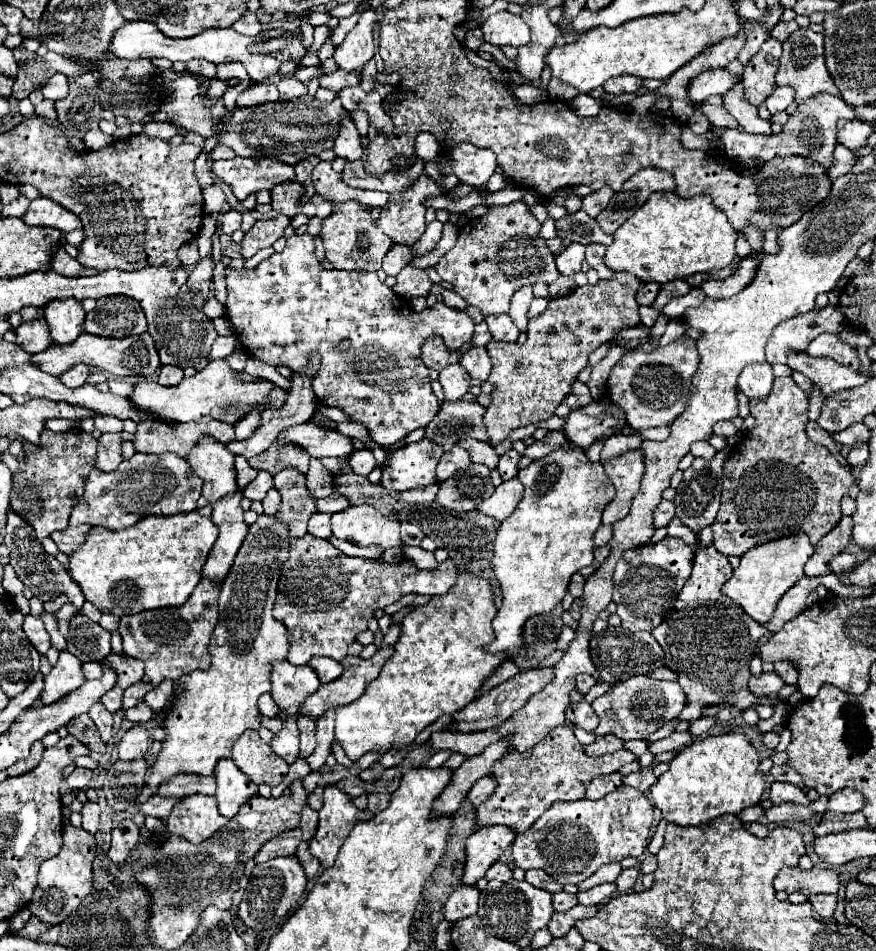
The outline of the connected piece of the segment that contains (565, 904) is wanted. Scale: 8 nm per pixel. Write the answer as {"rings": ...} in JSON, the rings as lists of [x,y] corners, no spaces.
{"rings":[[[560,891],[560,893],[552,895],[552,907],[554,907],[554,911],[558,911],[558,913],[572,909],[576,903],[578,903],[578,901],[576,901],[576,895],[572,895],[572,893]]]}

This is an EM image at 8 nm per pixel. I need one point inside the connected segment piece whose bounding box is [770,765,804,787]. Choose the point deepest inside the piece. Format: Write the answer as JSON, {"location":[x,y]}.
{"location":[783,773]}

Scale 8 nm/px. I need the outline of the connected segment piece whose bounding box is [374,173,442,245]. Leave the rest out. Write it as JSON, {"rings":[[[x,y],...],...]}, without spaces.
{"rings":[[[422,173],[420,181],[416,181],[416,185],[408,189],[408,193],[392,195],[392,201],[380,211],[380,217],[374,223],[394,243],[414,245],[426,229],[426,221],[424,221],[426,207],[422,205],[422,201],[434,195],[442,195],[440,185]]]}

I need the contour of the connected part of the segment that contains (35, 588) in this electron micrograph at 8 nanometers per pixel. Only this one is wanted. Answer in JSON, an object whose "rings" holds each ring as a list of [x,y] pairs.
{"rings":[[[8,511],[8,527],[6,527],[6,537],[4,537],[4,545],[10,549],[10,565],[14,567],[18,579],[40,599],[40,601],[52,601],[58,595],[66,595],[68,603],[72,603],[78,611],[76,615],[82,613],[82,605],[84,605],[84,595],[80,593],[80,587],[72,581],[72,577],[68,577],[68,571],[56,561],[56,557],[48,555],[42,547],[42,543],[36,539],[36,533],[32,529],[32,525],[28,525],[22,517],[18,517],[16,513]]]}

